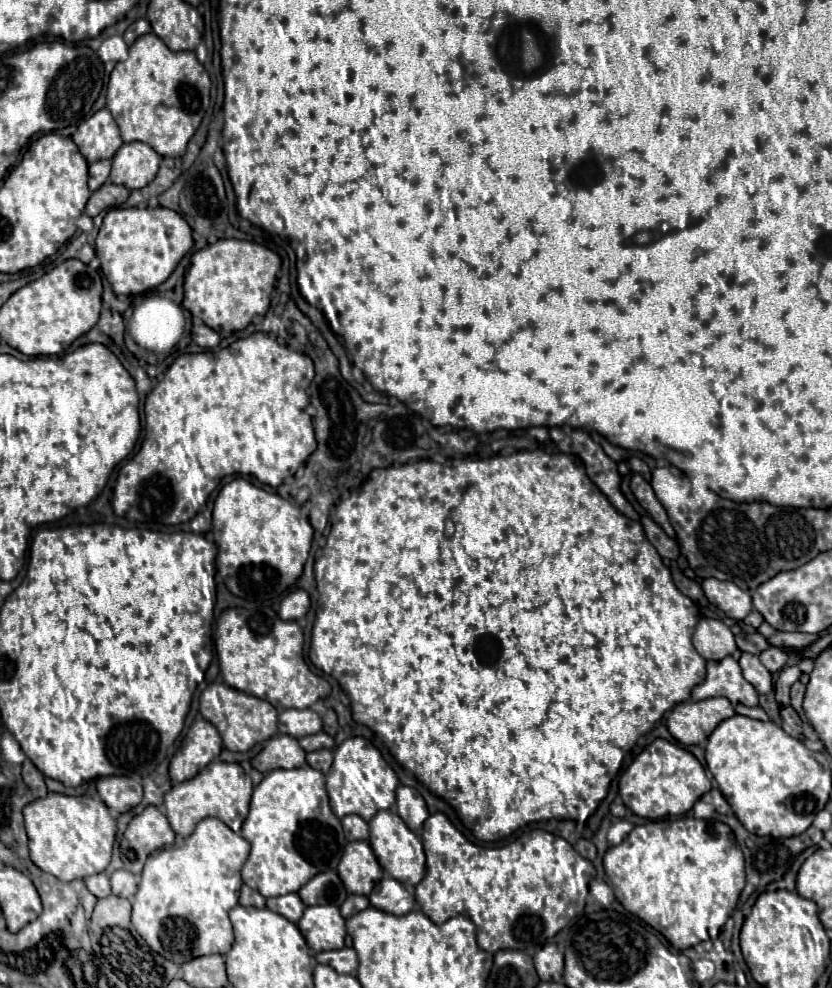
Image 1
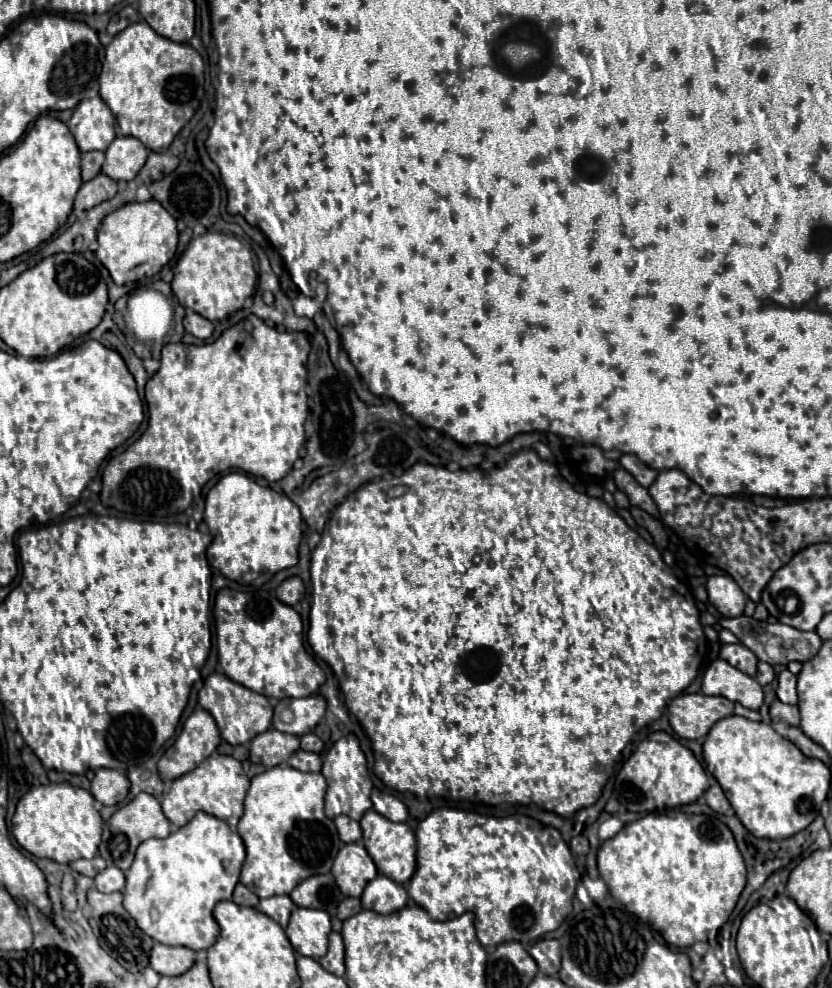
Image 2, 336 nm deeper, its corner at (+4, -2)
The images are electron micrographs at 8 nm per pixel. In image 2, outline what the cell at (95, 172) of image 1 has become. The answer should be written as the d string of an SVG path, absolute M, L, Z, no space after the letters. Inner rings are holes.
M85 152L81 154L81 176L83 180L93 180L99 172L101 166L105 162L105 154L103 152Z

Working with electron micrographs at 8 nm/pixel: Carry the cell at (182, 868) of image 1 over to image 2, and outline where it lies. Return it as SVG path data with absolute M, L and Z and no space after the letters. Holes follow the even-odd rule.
M197 812L195 818L177 832L163 840L145 840L137 848L123 892L125 910L135 918L137 926L159 944L207 950L219 936L213 908L217 902L231 898L243 860L245 846L241 836L231 832L227 822Z

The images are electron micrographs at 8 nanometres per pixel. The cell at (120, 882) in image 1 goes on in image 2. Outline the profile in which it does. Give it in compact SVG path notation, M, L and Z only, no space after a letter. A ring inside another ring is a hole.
M109 866L95 876L95 884L99 892L121 892L125 888L125 874L119 868Z

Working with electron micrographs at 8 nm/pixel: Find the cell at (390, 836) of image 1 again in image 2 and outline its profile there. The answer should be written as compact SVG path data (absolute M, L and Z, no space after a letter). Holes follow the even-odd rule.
M375 810L365 812L365 816L361 818L359 824L363 828L365 848L367 848L369 856L373 856L373 862L377 864L379 874L389 876L391 880L397 880L399 884L407 884L411 880L413 872L417 870L417 856L415 856L417 842L415 842L415 832L409 828L409 824L391 822Z

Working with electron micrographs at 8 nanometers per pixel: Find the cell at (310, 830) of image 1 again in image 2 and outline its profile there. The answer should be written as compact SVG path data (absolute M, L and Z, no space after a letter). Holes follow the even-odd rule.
M291 766L269 768L251 780L251 788L245 796L245 812L239 820L239 836L243 838L247 848L247 858L241 868L241 882L259 898L289 894L301 880L315 874L329 874L331 864L343 842L337 836L333 820L323 814L325 790L327 782L321 774L301 772Z

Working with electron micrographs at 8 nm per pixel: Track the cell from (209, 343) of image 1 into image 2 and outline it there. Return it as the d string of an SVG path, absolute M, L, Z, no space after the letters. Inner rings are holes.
M187 310L183 326L185 326L185 330L189 334L193 334L195 338L201 338L201 340L205 340L205 338L209 338L213 334L213 322L205 320L203 316L199 316L199 314L191 312L191 310Z

